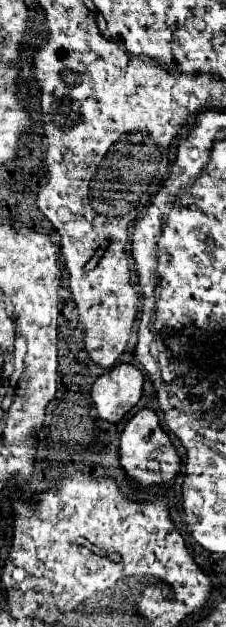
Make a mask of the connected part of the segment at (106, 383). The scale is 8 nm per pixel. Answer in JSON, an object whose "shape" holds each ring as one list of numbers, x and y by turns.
{"shape":[[132,363,116,365,112,371,98,377,92,387,92,399,100,419,118,423,128,411,136,407,142,397,144,375]]}

